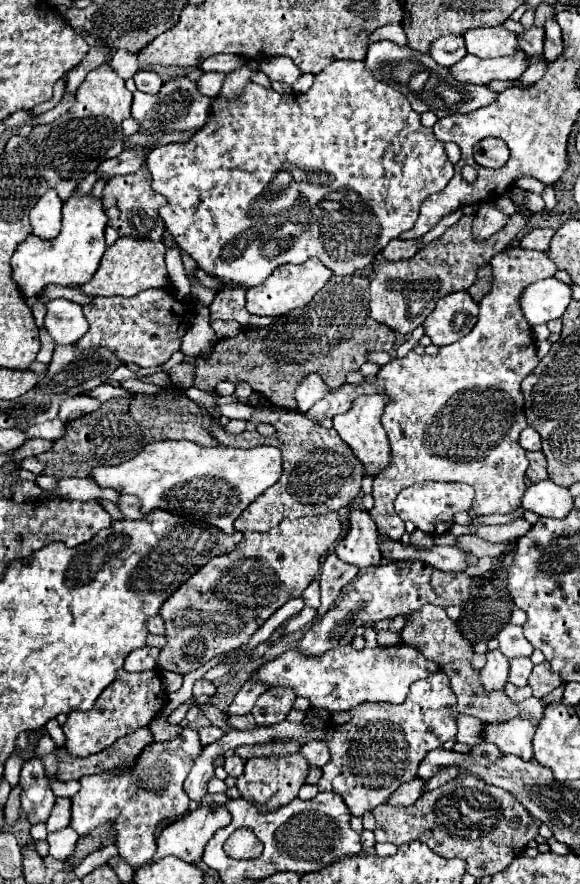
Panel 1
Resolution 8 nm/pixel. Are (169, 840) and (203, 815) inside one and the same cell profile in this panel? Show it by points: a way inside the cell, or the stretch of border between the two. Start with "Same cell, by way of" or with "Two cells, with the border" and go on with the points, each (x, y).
Same cell, by way of (174, 840)

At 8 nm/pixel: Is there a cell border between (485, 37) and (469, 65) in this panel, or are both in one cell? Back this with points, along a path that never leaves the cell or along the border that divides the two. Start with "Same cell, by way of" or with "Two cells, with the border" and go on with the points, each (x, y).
Two cells, with the border (467, 53), (473, 54), (474, 56), (477, 56), (477, 58), (487, 60), (492, 58), (513, 56), (515, 53), (517, 53), (518, 48)

